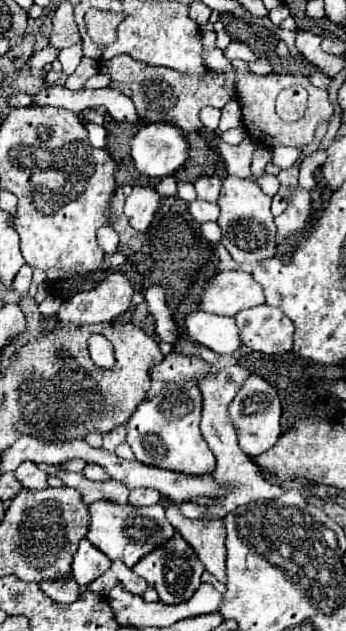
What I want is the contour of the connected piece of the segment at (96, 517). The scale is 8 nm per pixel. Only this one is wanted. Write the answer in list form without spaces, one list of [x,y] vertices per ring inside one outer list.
[[[96,501],[96,505],[90,505],[90,531],[86,539],[90,539],[92,545],[96,545],[102,553],[106,553],[110,559],[126,561],[126,565],[134,567],[136,561],[140,561],[150,551],[162,547],[166,541],[174,537],[174,527],[164,515],[164,507],[152,505],[152,507],[132,507],[132,505],[114,505],[112,501]]]

